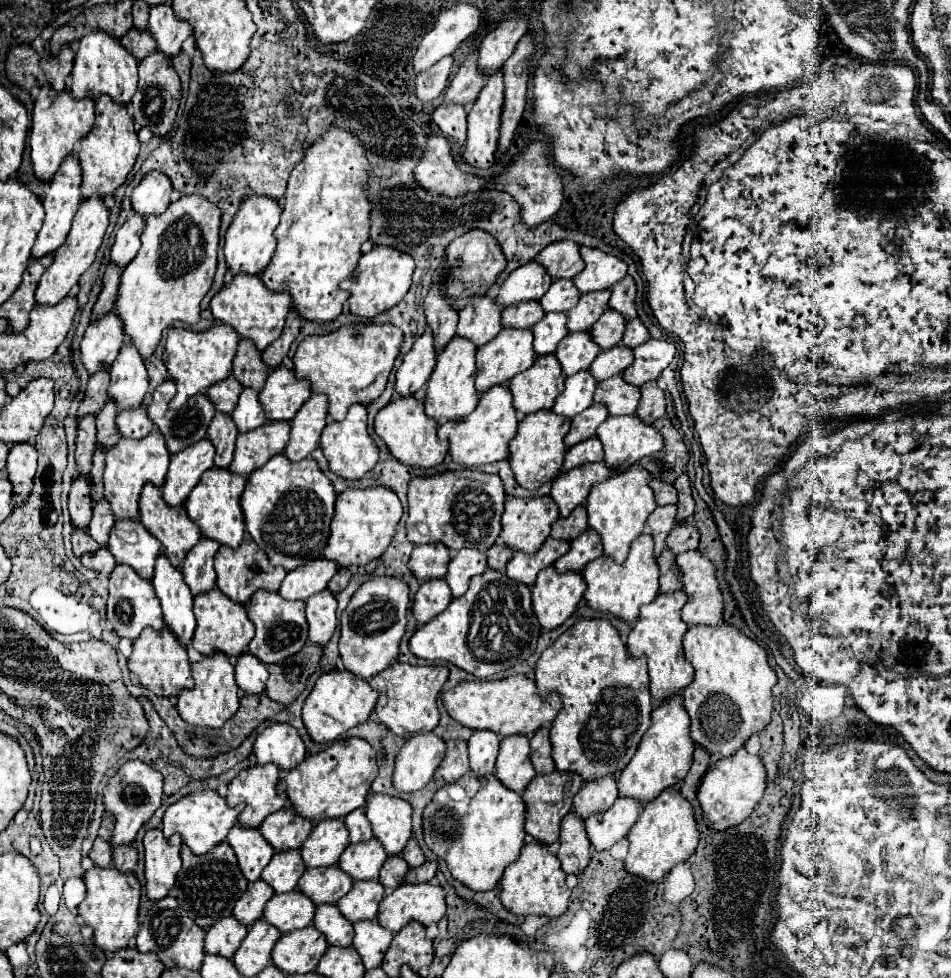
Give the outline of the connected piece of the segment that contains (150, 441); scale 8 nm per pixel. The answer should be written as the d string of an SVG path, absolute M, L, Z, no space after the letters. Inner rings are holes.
M153 430L143 440L119 440L115 448L107 452L105 470L103 470L103 494L105 500L111 504L111 512L117 520L135 520L139 516L139 496L145 484L155 484L157 488L163 486L165 474L169 468L169 452L163 442L163 436Z

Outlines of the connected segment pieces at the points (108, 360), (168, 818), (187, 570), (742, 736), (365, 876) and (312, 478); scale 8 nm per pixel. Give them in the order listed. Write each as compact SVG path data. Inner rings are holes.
M115 312L105 314L99 322L87 328L79 344L79 352L81 352L81 362L87 368L89 376L113 364L123 346L123 338L125 334L119 316L115 316Z
M197 790L195 794L181 798L179 802L171 804L165 810L165 816L163 816L163 836L171 838L173 834L179 834L183 844L189 846L189 850L195 856L207 854L213 846L221 844L227 838L229 830L237 822L237 816L239 816L241 808L243 808L243 804L235 806L235 808L229 808L225 798L221 798L215 790Z
M201 538L195 548L185 558L183 564L183 578L191 590L193 596L199 596L203 592L209 592L209 588L215 588L215 570L213 570L213 558L219 550L219 544L207 538Z
M729 624L691 626L683 648L685 660L695 668L695 678L683 692L683 706L691 720L689 734L711 756L729 758L747 738L761 734L771 722L777 674L767 664L767 652Z
M371 838L363 844L351 844L341 854L337 866L339 870L347 872L351 880L377 880L379 870L383 862L387 860L387 854L383 852L383 846Z
M277 454L249 476L247 488L241 496L245 530L267 554L271 566L281 566L291 572L309 560L321 558L317 554L323 552L331 536L329 524L335 500L337 496L331 480L319 470L313 458L289 462L283 454Z

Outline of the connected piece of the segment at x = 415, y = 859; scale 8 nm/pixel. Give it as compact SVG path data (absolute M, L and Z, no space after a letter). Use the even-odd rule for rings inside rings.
M411 838L411 840L407 842L407 848L403 848L401 858L409 864L409 868L417 868L417 866L421 866L421 864L425 862L425 856L423 856L421 848L417 846L417 840L415 840L415 838Z

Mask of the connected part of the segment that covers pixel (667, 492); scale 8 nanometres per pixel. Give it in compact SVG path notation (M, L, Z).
M651 480L649 486L651 486L653 494L655 494L657 506L667 506L667 504L677 502L677 490L673 488L673 484L663 484L661 480Z

